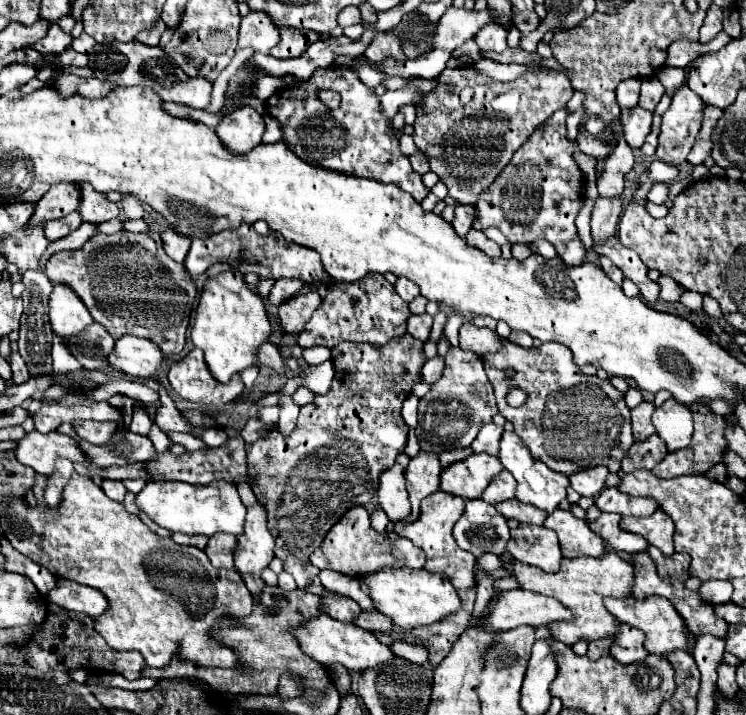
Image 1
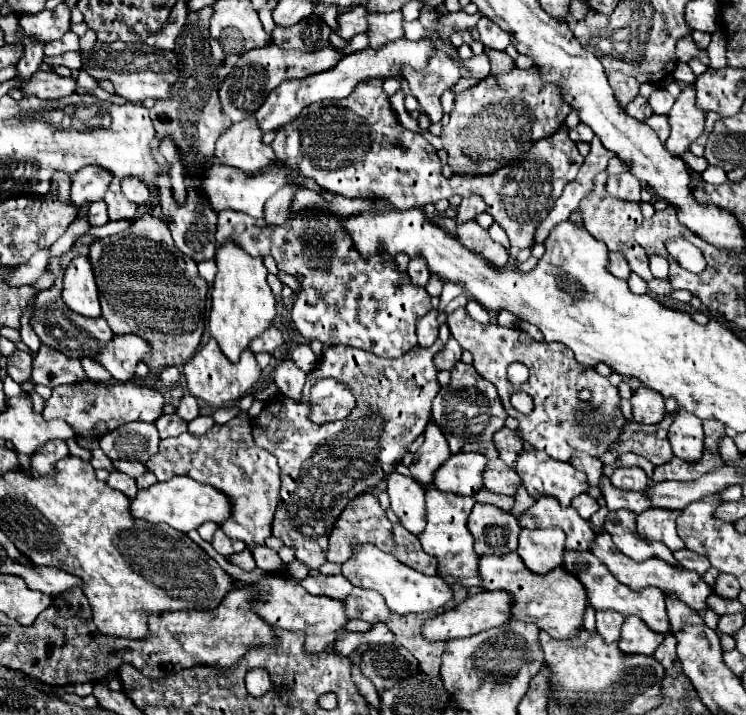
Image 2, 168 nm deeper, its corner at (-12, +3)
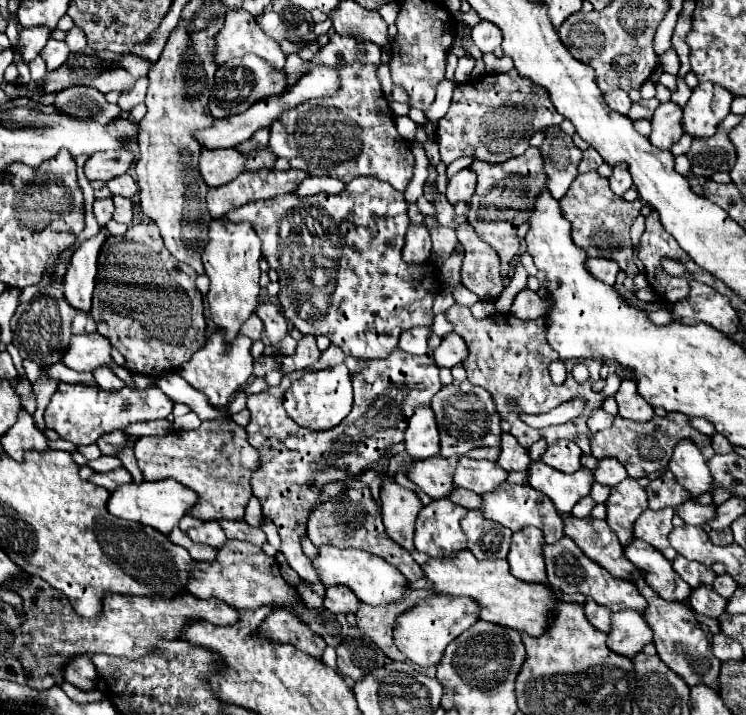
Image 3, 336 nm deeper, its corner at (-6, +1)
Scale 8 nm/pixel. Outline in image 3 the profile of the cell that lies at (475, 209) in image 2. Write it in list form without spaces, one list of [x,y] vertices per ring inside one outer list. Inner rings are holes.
[[[466,167],[466,169],[458,171],[454,177],[450,177],[446,197],[452,205],[456,201],[470,201],[470,197],[474,195],[474,187],[476,187],[476,175],[474,175],[474,171],[470,171]]]

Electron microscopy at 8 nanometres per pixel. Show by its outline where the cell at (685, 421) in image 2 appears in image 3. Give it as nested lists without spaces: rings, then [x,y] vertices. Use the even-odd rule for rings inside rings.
[[[682,439],[676,445],[668,469],[674,473],[676,481],[690,493],[692,499],[710,493],[708,465],[702,459],[700,449],[690,439]]]

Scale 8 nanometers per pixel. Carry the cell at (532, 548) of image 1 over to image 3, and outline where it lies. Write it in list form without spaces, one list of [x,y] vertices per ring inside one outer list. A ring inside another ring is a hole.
[[[526,527],[526,531],[516,531],[512,535],[508,563],[516,579],[526,583],[546,583],[542,545],[544,535],[538,531],[538,527]]]

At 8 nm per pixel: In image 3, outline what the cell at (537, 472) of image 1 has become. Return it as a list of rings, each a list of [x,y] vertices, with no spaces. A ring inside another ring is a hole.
[[[532,461],[532,465],[528,467],[528,483],[530,487],[548,495],[554,507],[562,515],[566,515],[582,497],[590,493],[594,475],[586,467],[582,467],[582,471],[562,473],[562,471],[554,471],[542,461]]]

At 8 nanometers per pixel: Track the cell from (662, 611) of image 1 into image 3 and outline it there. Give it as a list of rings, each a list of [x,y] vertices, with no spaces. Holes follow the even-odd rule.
[[[562,537],[558,543],[554,545],[544,545],[542,553],[546,555],[546,573],[548,573],[548,585],[554,587],[558,593],[582,593],[586,597],[592,597],[596,603],[608,607],[610,611],[622,611],[626,609],[634,609],[638,613],[642,613],[646,609],[646,599],[638,593],[636,585],[630,583],[628,579],[614,579],[614,575],[602,571],[602,567],[598,567],[598,563],[594,563],[592,559],[586,559],[586,555],[582,555],[582,551],[578,551],[578,547],[574,547],[574,541],[570,537]]]

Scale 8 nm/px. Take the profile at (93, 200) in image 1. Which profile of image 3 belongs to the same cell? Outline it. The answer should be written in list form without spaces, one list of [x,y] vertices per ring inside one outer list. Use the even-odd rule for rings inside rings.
[[[116,195],[114,197],[114,205],[116,205],[114,221],[118,221],[118,223],[132,223],[132,219],[134,219],[134,205],[132,205],[132,201],[126,199],[126,197]]]

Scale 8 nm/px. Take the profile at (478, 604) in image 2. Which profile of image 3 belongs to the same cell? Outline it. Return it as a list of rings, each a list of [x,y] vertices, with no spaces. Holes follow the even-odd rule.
[[[428,595],[420,599],[416,607],[400,615],[394,623],[394,643],[396,647],[416,665],[420,667],[436,667],[442,659],[442,651],[454,641],[460,633],[464,633],[470,625],[478,621],[480,607],[470,597],[450,597],[450,595]]]

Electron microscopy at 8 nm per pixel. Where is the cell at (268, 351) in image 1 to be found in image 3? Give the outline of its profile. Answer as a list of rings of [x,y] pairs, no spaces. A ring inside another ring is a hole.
[[[254,313],[254,315],[250,315],[250,319],[242,325],[242,335],[246,335],[246,337],[250,337],[252,341],[256,341],[256,339],[260,339],[262,337],[262,331],[264,331],[264,325],[262,325],[262,319]]]

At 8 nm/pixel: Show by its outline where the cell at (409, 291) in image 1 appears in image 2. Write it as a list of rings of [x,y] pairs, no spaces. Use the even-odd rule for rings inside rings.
[[[412,259],[408,263],[408,277],[412,281],[412,285],[416,287],[424,287],[430,279],[430,273],[428,273],[428,267],[424,263],[424,259]]]

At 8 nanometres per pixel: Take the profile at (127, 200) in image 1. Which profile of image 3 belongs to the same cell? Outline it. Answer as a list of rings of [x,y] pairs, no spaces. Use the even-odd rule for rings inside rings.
[[[128,173],[122,175],[122,177],[110,179],[110,183],[106,183],[106,185],[112,191],[112,195],[124,195],[124,197],[132,199],[138,193],[138,185],[136,185],[136,181]]]

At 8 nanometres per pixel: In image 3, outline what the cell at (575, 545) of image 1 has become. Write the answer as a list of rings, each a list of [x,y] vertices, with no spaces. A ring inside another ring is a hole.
[[[502,483],[498,487],[498,491],[490,491],[486,495],[482,495],[482,507],[480,507],[482,515],[486,515],[486,519],[492,519],[504,527],[508,527],[510,531],[520,531],[528,525],[538,527],[544,533],[546,543],[556,543],[564,533],[564,525],[562,525],[562,515],[556,511],[554,503],[542,495],[540,491],[536,491],[530,485],[514,485],[514,483]]]

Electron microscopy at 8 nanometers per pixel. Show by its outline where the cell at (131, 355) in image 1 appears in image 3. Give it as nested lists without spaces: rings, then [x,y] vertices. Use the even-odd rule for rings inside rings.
[[[100,333],[74,335],[74,339],[70,339],[70,347],[66,347],[66,355],[62,357],[62,363],[80,373],[94,371],[96,367],[102,367],[102,365],[110,365],[122,381],[132,383],[132,373],[118,367],[112,361],[110,341],[106,337],[102,337]]]

